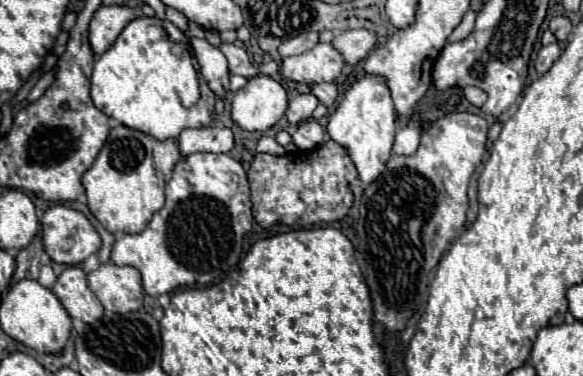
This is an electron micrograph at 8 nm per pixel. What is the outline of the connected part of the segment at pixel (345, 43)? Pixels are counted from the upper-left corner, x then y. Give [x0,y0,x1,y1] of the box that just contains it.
[332,29,376,65]

